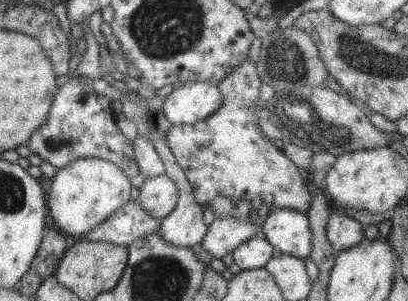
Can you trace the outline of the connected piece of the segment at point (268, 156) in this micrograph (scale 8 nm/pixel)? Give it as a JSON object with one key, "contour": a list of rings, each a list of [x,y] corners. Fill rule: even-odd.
{"contour":[[[248,61],[235,67],[219,82],[223,104],[213,116],[193,124],[173,125],[165,133],[167,146],[185,171],[194,199],[208,206],[219,196],[231,200],[261,198],[269,211],[292,208],[307,212],[312,202],[312,184],[307,172],[301,170],[278,146],[263,137],[256,112],[262,104],[259,88],[262,83],[257,63]]]}

